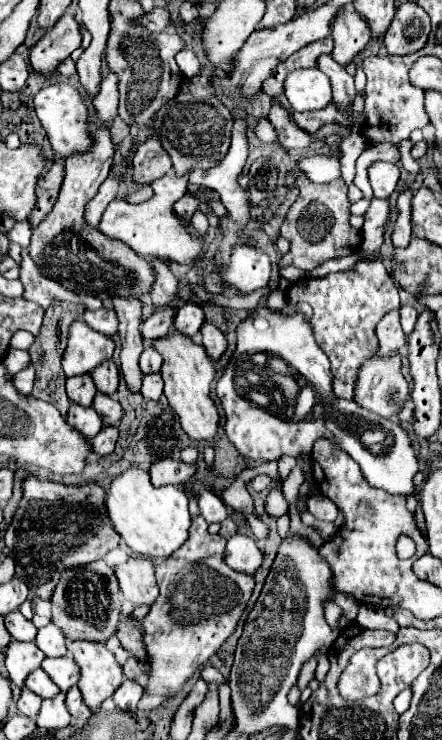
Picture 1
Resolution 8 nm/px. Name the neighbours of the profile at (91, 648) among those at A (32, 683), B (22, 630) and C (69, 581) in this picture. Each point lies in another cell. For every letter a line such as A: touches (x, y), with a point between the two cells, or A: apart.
A: apart
B: apart
C: touches (86, 640)

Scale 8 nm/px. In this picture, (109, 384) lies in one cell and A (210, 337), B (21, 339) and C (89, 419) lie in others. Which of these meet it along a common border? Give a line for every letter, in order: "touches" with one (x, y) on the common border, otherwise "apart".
A: apart
B: apart
C: apart

